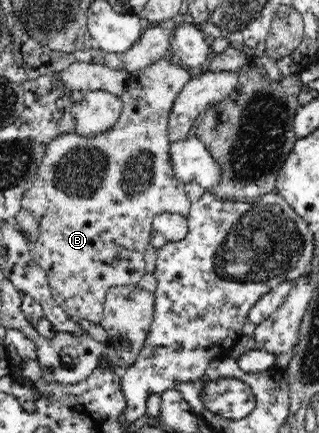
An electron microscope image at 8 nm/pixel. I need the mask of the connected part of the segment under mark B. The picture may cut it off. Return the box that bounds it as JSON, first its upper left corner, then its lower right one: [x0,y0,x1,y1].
[21,57,194,323]

